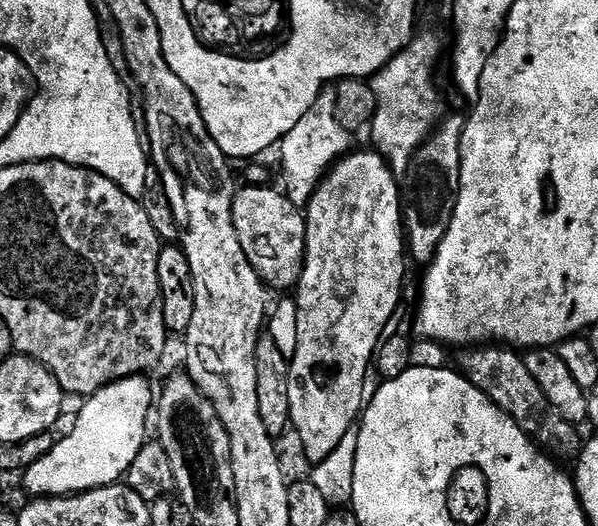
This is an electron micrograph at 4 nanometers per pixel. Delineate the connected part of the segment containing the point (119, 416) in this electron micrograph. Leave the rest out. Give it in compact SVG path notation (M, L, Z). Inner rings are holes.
M146 376L126 377L120 381L110 381L101 391L86 398L81 407L81 415L73 418L75 425L68 437L60 436L48 454L43 455L32 465L22 470L23 485L36 497L72 497L75 493L84 493L90 489L100 489L106 485L122 482L126 478L137 451L148 440L147 420L153 417L153 393Z

